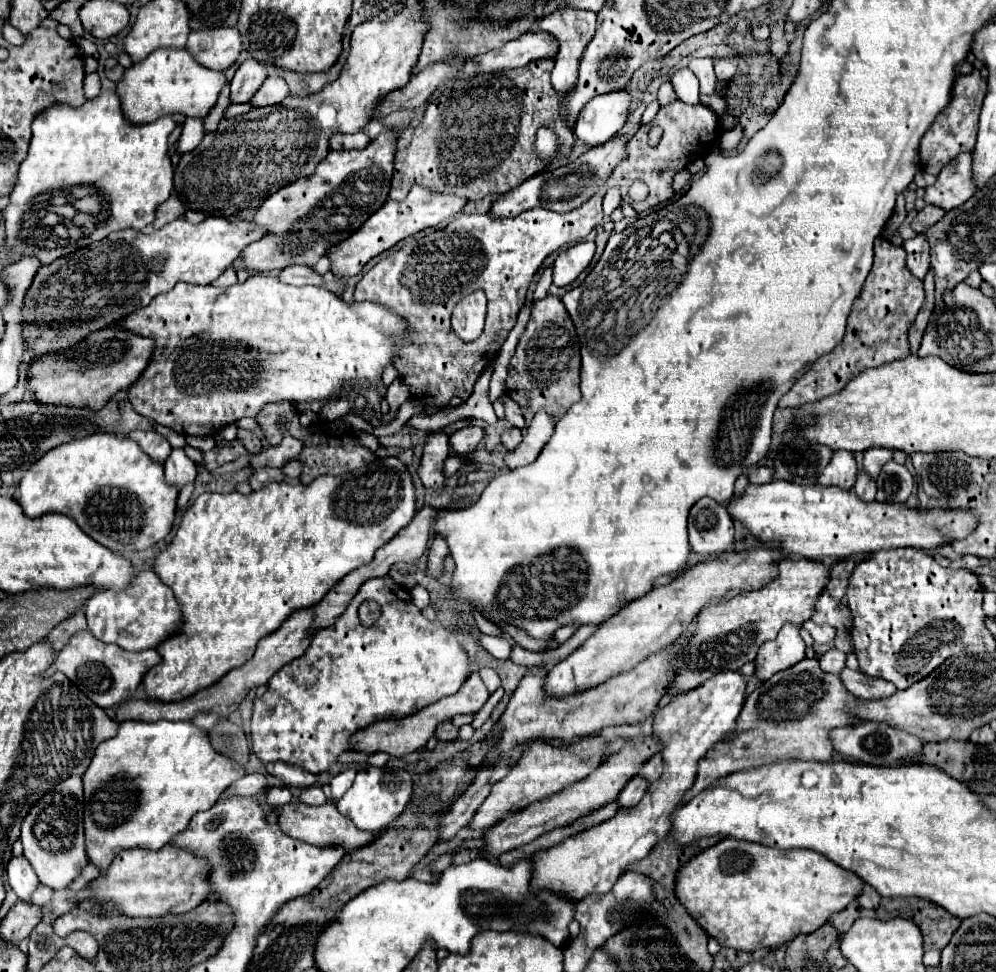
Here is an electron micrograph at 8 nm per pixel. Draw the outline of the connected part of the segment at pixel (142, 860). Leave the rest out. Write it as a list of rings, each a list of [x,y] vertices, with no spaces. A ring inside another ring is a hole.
[[[170,846],[156,852],[140,848],[122,850],[106,872],[108,874],[100,874],[86,886],[90,892],[88,900],[112,906],[114,912],[126,918],[162,918],[168,914],[184,914],[210,896],[210,888],[206,888],[206,872],[202,872],[202,860],[194,860],[188,852],[178,852],[178,848]]]

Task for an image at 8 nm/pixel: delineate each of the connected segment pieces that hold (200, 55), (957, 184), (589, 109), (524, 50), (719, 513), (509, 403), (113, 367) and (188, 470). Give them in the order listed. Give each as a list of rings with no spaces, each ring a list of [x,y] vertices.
[[[206,28],[190,32],[188,44],[194,58],[212,70],[226,70],[238,60],[242,52],[242,40],[238,28]]]
[[[962,152],[942,168],[936,184],[926,188],[924,200],[944,210],[950,210],[958,208],[958,204],[964,204],[974,192],[976,184],[972,172],[972,154]]]
[[[626,90],[596,96],[582,108],[576,120],[576,138],[580,138],[588,146],[602,146],[624,126],[628,118],[628,106],[630,96]]]
[[[538,30],[526,32],[518,40],[512,40],[498,50],[490,50],[486,54],[466,60],[454,80],[522,68],[530,60],[552,58],[552,56],[556,56],[556,50],[558,50],[558,48],[554,48],[554,44],[558,44],[558,42],[548,32],[538,32]]]
[[[702,498],[690,510],[688,534],[690,546],[700,558],[716,558],[732,550],[734,522],[722,504]]]
[[[504,396],[502,402],[504,402],[504,410],[506,410],[506,420],[508,420],[512,426],[524,428],[524,416],[522,416],[520,406],[518,406],[510,396]]]
[[[106,328],[102,332],[94,332],[78,344],[78,348],[70,348],[66,356],[46,356],[32,360],[28,366],[28,388],[34,390],[36,400],[42,404],[68,404],[68,406],[88,406],[92,410],[102,408],[116,392],[130,388],[150,364],[150,356],[154,354],[154,340],[138,336],[124,328]]]
[[[176,448],[176,450],[172,450],[172,454],[168,456],[168,460],[164,464],[164,474],[166,474],[166,482],[170,486],[176,486],[178,490],[182,490],[186,484],[194,482],[196,464],[184,454],[182,448]]]

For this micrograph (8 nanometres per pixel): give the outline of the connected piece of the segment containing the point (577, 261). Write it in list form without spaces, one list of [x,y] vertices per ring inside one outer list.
[[[590,240],[562,250],[554,262],[554,284],[556,286],[572,284],[578,278],[578,274],[590,264],[592,256],[594,256],[594,242]]]

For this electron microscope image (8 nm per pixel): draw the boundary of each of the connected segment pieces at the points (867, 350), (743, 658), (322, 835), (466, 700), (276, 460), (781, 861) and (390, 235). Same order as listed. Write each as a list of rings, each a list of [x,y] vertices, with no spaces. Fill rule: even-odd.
[[[878,238],[874,242],[874,266],[866,278],[866,284],[858,296],[858,302],[854,302],[846,336],[842,338],[842,344],[834,348],[834,352],[822,356],[822,360],[816,360],[802,376],[794,382],[794,388],[782,396],[778,402],[780,408],[798,408],[808,402],[818,402],[822,396],[830,392],[838,392],[842,384],[858,372],[858,368],[870,368],[870,366],[882,366],[886,362],[906,358],[910,354],[908,344],[908,328],[914,324],[916,314],[924,306],[924,286],[922,280],[916,278],[906,268],[906,252],[902,246],[892,244],[886,238]]]
[[[786,558],[778,564],[778,576],[760,590],[742,592],[728,602],[706,604],[698,614],[698,628],[694,628],[694,644],[690,644],[690,656],[682,660],[682,678],[674,680],[674,692],[686,692],[692,684],[702,684],[714,672],[722,668],[742,668],[754,660],[758,648],[774,640],[782,624],[804,624],[814,614],[814,604],[828,584],[830,568],[822,562],[808,558]]]
[[[298,800],[286,804],[286,806],[280,806],[280,818],[278,818],[280,826],[292,836],[292,838],[298,838],[302,842],[308,842],[308,844],[314,844],[314,846],[320,846],[320,848],[328,848],[328,846],[344,846],[346,852],[352,852],[352,850],[358,850],[358,848],[364,848],[366,844],[370,844],[374,838],[394,830],[396,822],[390,822],[388,828],[382,828],[378,832],[362,832],[360,828],[356,828],[352,824],[352,820],[348,820],[346,816],[342,816],[332,802],[326,802],[322,806],[304,806],[300,804]]]
[[[472,672],[470,678],[466,680],[466,684],[460,688],[460,692],[452,694],[452,696],[446,696],[422,710],[418,710],[416,714],[412,716],[406,716],[402,720],[380,720],[380,722],[374,722],[370,724],[368,728],[364,728],[362,732],[358,732],[358,736],[354,738],[354,748],[356,750],[362,750],[362,752],[388,752],[392,756],[404,756],[408,752],[414,752],[418,748],[422,748],[430,736],[434,734],[436,726],[444,720],[450,720],[458,714],[476,714],[490,698],[490,692],[486,690],[486,686],[482,684],[478,672]]]
[[[284,436],[284,440],[278,446],[270,446],[266,450],[262,450],[260,454],[254,454],[252,460],[250,460],[250,464],[254,468],[260,468],[260,466],[282,468],[292,458],[296,458],[302,452],[302,448],[304,448],[304,442],[302,440],[292,438],[292,436]]]
[[[720,840],[708,850],[700,852],[678,872],[676,896],[686,906],[688,914],[708,932],[708,936],[720,940],[722,946],[734,950],[754,952],[760,948],[776,948],[798,934],[810,934],[824,926],[828,918],[844,910],[850,902],[858,900],[864,882],[850,870],[840,868],[826,856],[810,850],[782,852],[770,846],[750,844],[746,840]]]
[[[414,186],[402,202],[388,200],[374,216],[370,216],[370,220],[358,232],[354,232],[354,236],[350,240],[344,240],[342,244],[338,244],[338,248],[332,248],[330,252],[326,252],[332,260],[332,272],[336,276],[356,276],[364,268],[364,264],[368,260],[372,260],[374,256],[382,254],[384,250],[392,248],[400,240],[404,240],[424,228],[434,228],[434,226],[446,222],[448,218],[462,212],[462,208],[466,204],[468,204],[466,198],[432,192],[424,186]]]

